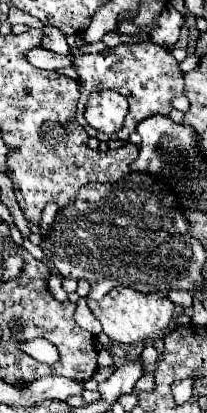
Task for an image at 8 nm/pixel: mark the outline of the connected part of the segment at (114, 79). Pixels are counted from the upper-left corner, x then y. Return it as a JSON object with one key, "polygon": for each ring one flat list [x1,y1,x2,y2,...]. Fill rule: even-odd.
{"polygon":[[143,42,143,44,119,44,107,52,101,54,83,54,73,58,75,70,81,76,81,96,79,96,79,104,77,104,77,122,87,130,89,136,97,138,97,140,127,140,129,134,135,132,135,126,155,114,167,116,173,106,171,100,175,96,183,96,183,72,179,68,179,62,171,56,171,52,167,48,161,48,153,42],[95,90,117,90,119,94,123,94,129,102,129,112,125,116,125,124,119,132,115,134,103,134,95,128,91,128,85,120,85,104,89,94,93,94]]}

